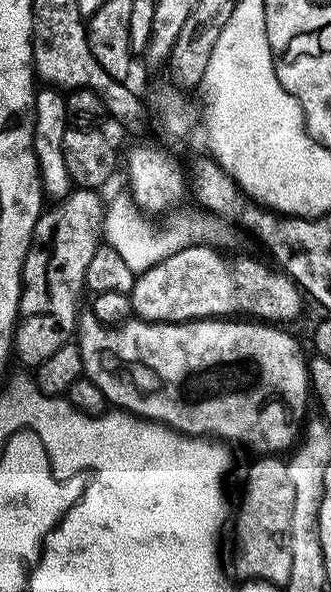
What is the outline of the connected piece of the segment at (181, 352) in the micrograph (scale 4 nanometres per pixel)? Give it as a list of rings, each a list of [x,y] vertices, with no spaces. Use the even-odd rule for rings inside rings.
[[[85,310],[77,321],[75,343],[83,354],[84,375],[103,390],[110,405],[158,420],[189,436],[210,434],[231,442],[242,440],[257,454],[281,454],[284,448],[294,447],[307,416],[305,407],[311,404],[307,356],[301,353],[296,338],[281,329],[284,327],[269,322],[244,324],[241,320],[206,318],[181,324],[150,324],[130,318],[114,326],[101,322],[92,310]]]

